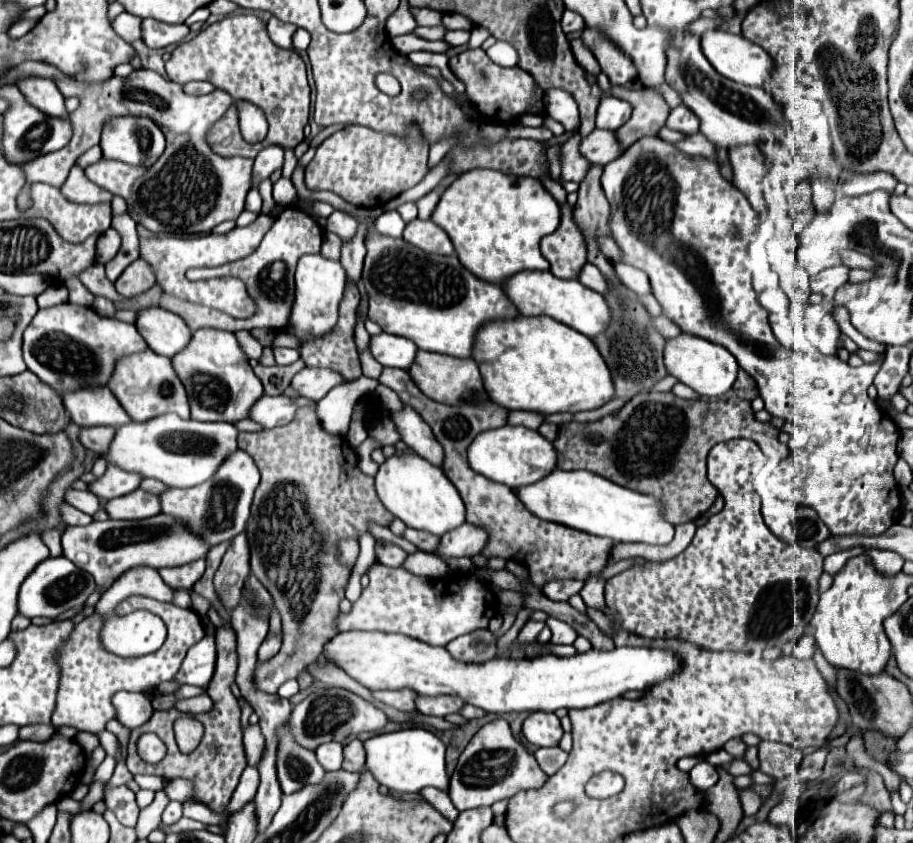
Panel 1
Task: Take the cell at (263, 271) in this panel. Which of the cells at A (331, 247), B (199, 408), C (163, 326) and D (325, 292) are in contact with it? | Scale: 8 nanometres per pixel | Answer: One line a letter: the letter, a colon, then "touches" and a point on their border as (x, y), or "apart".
A: touches (322, 241)
B: touches (214, 327)
C: touches (178, 315)
D: touches (295, 284)

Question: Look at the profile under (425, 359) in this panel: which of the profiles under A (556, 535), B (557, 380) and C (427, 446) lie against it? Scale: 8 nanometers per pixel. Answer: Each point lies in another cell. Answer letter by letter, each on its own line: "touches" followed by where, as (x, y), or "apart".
A: touches (440, 401)
B: touches (481, 377)
C: apart

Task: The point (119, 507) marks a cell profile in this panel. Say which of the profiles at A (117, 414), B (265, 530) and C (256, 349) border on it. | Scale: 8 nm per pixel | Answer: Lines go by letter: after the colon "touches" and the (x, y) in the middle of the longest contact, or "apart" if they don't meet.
A: apart
B: apart
C: apart

